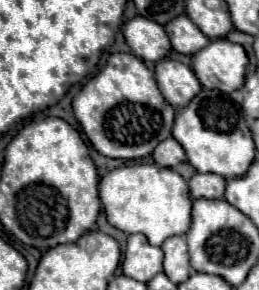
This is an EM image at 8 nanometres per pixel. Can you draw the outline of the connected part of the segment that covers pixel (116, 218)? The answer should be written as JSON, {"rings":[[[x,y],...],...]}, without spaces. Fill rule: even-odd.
{"rings":[[[132,164],[132,166],[120,166],[116,170],[110,170],[100,180],[100,202],[112,226],[116,226],[126,234],[142,232],[152,246],[162,246],[162,242],[170,236],[186,234],[192,222],[192,198],[186,180],[176,170],[158,164]]]}

